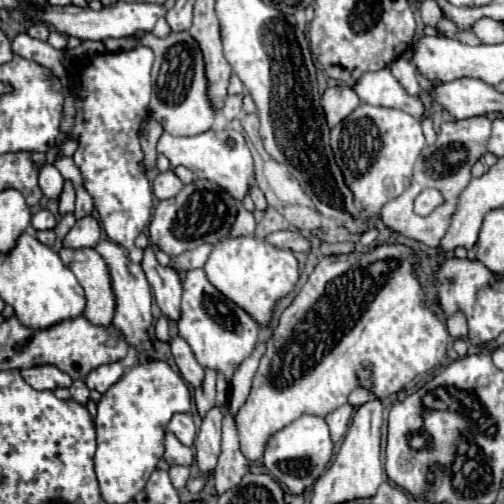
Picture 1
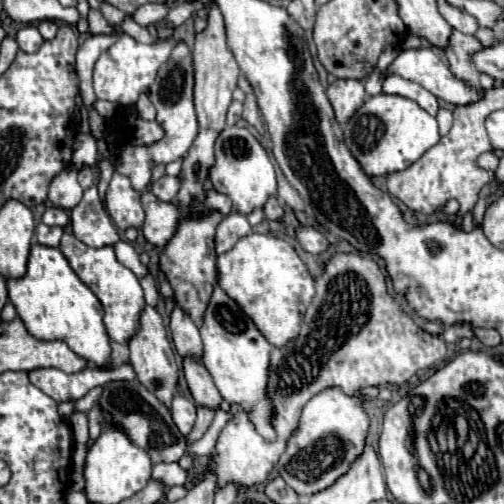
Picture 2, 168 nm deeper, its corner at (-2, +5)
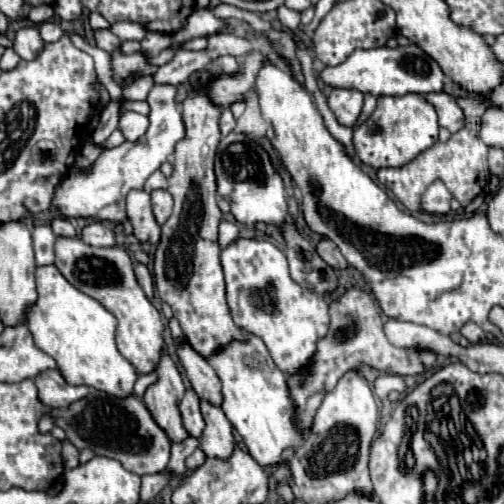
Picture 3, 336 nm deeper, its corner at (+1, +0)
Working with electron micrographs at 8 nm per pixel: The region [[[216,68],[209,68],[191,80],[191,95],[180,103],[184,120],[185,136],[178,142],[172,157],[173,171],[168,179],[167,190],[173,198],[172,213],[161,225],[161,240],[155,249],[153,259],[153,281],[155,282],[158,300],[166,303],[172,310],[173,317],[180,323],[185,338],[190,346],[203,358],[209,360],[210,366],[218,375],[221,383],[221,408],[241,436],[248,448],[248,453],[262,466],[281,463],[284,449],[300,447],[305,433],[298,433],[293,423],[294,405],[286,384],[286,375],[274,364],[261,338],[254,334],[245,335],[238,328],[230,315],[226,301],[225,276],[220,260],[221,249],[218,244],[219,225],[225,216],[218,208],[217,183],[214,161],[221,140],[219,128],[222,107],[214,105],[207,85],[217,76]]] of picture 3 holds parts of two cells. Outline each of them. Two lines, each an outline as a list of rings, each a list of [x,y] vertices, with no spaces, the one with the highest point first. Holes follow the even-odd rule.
[[[216,68],[201,71],[190,82],[191,95],[180,103],[186,132],[172,157],[173,171],[167,190],[173,198],[173,209],[161,225],[161,240],[155,249],[152,271],[158,300],[172,310],[187,342],[203,358],[209,358],[229,342],[245,338],[245,333],[234,324],[230,315],[218,244],[219,225],[225,216],[217,204],[214,161],[221,140],[222,107],[214,105],[207,90],[208,83],[217,73]]]
[[[245,335],[244,340],[229,342],[207,360],[221,383],[222,411],[258,464],[281,463],[284,449],[301,446],[306,434],[298,433],[293,423],[294,405],[286,384],[287,374],[274,364],[261,338]]]

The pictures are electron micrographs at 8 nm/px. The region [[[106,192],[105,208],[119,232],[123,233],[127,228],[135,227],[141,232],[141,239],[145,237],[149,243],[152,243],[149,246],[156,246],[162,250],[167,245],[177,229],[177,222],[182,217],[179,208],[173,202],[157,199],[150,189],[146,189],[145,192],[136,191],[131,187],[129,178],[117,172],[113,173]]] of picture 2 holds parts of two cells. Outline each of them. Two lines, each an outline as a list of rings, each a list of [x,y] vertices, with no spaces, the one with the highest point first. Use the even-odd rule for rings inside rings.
[[[114,172],[106,194],[106,211],[123,233],[129,227],[140,230],[145,220],[145,211],[141,206],[141,192],[131,187],[129,178]]]
[[[150,189],[141,192],[141,206],[145,211],[145,220],[140,228],[141,239],[145,237],[149,246],[162,250],[177,229],[182,214],[173,202],[157,199]]]

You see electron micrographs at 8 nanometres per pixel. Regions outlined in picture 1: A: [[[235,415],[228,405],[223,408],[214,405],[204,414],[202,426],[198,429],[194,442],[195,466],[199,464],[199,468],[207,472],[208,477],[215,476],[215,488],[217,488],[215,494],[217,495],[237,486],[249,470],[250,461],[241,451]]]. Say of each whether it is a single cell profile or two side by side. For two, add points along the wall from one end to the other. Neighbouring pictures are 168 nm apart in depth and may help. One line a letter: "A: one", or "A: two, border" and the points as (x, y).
A: two, border (222, 408), (221, 441), (217, 461), (210, 473), (211, 475)

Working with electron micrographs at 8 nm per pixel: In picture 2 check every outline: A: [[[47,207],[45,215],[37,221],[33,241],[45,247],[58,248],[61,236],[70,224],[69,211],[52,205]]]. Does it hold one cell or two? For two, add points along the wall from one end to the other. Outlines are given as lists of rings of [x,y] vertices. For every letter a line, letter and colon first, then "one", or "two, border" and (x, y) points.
A: two, border (38, 221), (49, 225), (57, 225), (65, 229)

